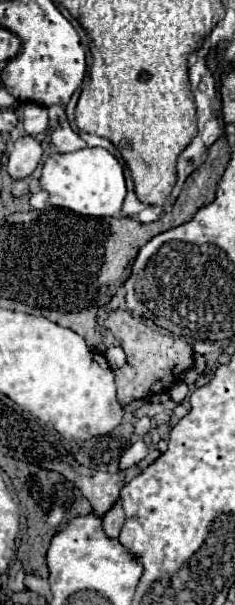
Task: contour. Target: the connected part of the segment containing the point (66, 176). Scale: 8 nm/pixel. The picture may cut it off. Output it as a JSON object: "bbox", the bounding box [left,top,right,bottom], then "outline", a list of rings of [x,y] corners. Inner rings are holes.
{"bbox":[40,148,126,216],"outline":[[[84,148],[70,154],[54,154],[44,162],[40,188],[50,194],[50,204],[82,216],[118,216],[126,198],[124,170],[104,148]]]}

